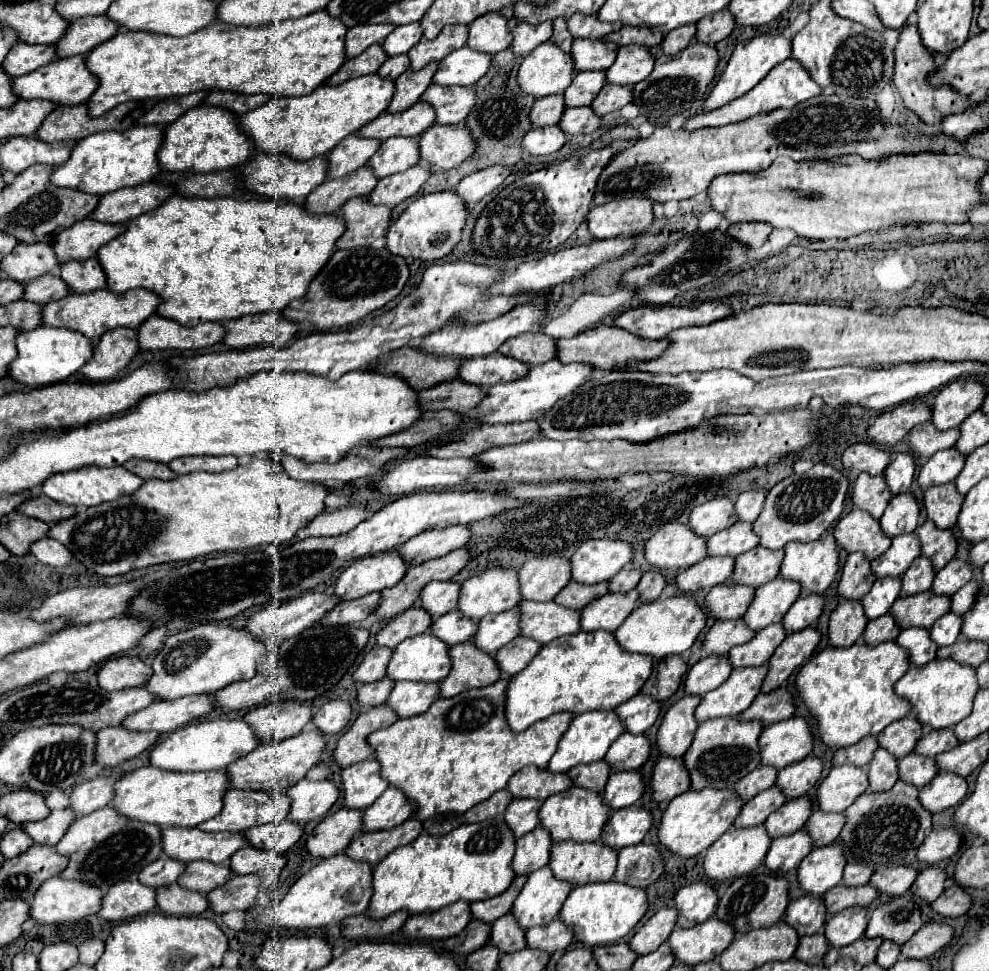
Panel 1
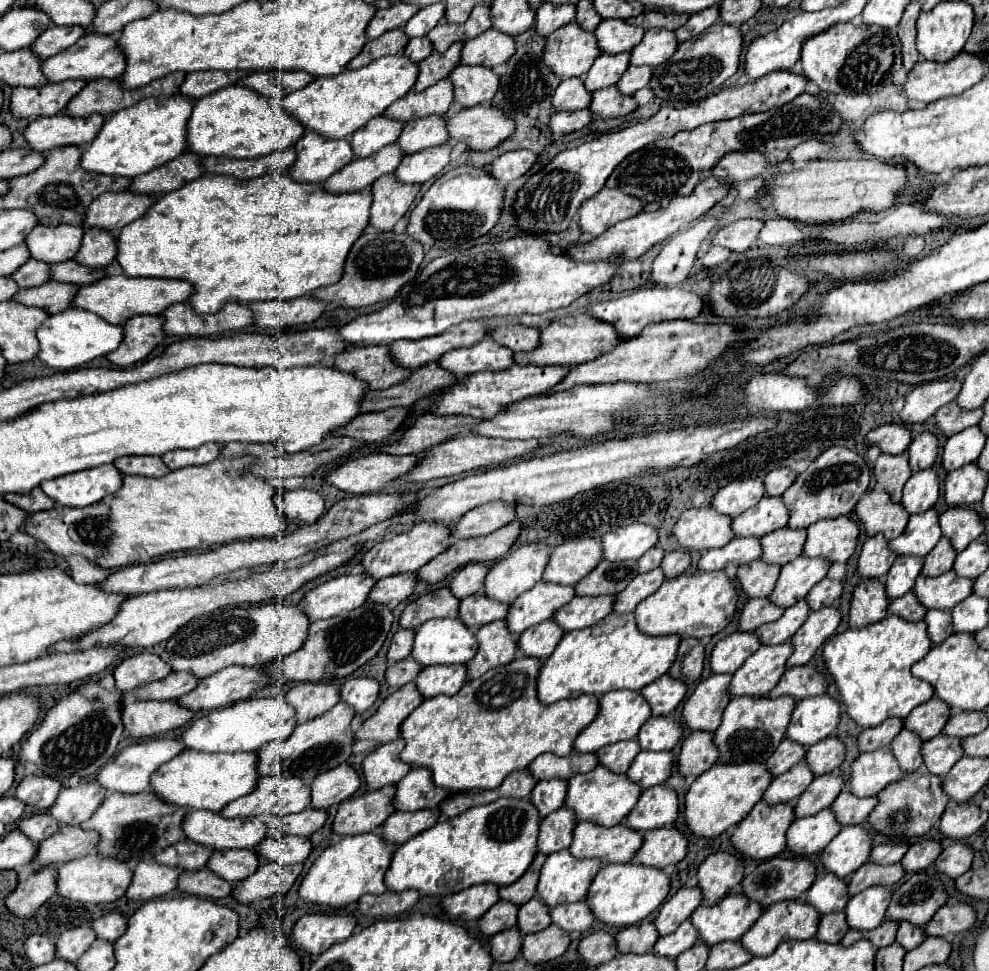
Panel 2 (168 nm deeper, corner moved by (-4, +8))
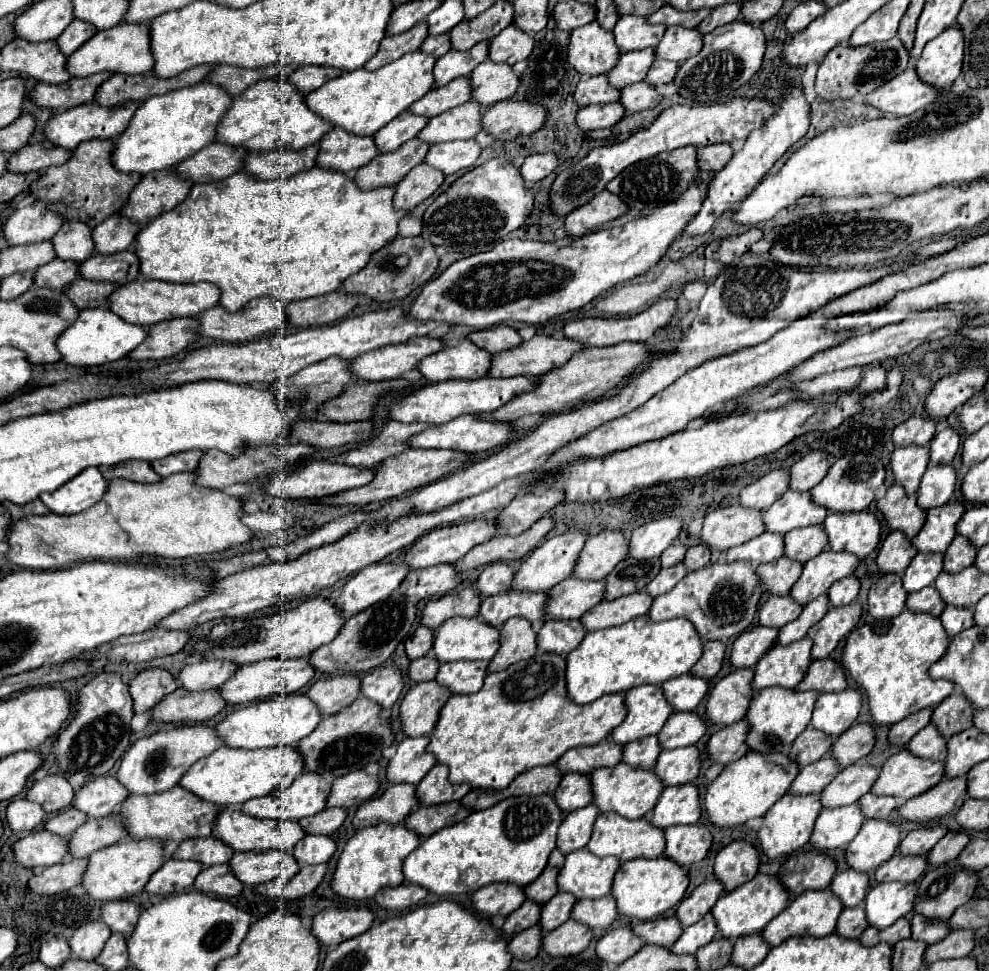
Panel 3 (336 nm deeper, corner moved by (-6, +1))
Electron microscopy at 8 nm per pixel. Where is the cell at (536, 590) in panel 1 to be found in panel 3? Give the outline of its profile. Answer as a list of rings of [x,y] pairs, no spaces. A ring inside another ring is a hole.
[[[605,530],[591,536],[573,568],[577,580],[603,580],[627,552],[627,538],[617,530]]]

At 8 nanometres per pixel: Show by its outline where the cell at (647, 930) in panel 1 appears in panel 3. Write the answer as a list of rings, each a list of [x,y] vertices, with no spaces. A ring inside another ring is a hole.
[[[717,880],[697,886],[691,892],[691,896],[687,896],[675,910],[675,918],[679,920],[681,928],[687,928],[695,920],[701,920],[705,914],[709,914],[711,906],[717,902],[721,894],[723,894],[723,886]]]

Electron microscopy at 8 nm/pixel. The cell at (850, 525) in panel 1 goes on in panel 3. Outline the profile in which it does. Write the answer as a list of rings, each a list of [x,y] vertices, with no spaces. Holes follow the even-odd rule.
[[[897,484],[887,490],[885,498],[877,500],[877,510],[883,514],[889,530],[901,530],[907,538],[913,538],[923,526],[925,510],[919,510],[915,494],[907,496]]]

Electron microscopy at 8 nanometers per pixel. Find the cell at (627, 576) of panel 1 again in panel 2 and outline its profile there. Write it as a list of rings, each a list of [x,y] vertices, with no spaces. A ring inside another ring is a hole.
[[[661,547],[649,549],[649,551],[639,559],[639,573],[647,573],[647,571],[653,571],[655,567],[659,567],[663,557],[665,557],[665,551],[663,551]]]

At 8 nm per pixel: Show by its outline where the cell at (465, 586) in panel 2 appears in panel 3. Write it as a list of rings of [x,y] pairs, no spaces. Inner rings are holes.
[[[495,562],[489,564],[479,578],[475,580],[473,588],[479,592],[479,596],[493,596],[493,594],[501,594],[509,590],[511,578],[513,578],[513,566],[505,564],[505,562]]]

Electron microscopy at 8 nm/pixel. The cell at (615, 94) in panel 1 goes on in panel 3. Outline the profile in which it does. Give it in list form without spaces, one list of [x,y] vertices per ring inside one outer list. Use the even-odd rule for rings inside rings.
[[[653,62],[653,66],[647,72],[645,82],[651,84],[651,86],[669,84],[673,80],[677,68],[679,68],[679,64],[675,64],[675,62]]]

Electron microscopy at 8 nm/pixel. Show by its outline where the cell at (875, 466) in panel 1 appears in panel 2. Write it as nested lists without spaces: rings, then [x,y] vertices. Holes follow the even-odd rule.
[[[903,423],[881,425],[867,435],[869,443],[877,443],[877,447],[881,447],[883,453],[891,453],[891,455],[903,453],[909,447],[911,439],[913,439],[911,429],[905,427]]]

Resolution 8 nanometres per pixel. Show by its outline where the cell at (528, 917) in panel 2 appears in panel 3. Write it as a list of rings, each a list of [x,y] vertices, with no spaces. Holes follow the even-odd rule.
[[[555,894],[547,904],[541,906],[541,918],[539,918],[539,928],[543,932],[551,932],[563,922],[569,920],[571,906],[575,904],[575,898],[571,894]]]

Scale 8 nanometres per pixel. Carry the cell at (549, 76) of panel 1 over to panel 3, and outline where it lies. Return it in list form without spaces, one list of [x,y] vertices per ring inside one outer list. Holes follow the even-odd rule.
[[[597,22],[575,28],[567,42],[567,62],[583,76],[607,74],[619,58],[619,48],[615,46],[611,32],[603,30]]]

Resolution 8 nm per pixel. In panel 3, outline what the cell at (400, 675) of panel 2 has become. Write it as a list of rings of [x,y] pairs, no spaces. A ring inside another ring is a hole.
[[[431,654],[417,658],[409,664],[407,676],[413,682],[425,682],[425,680],[433,680],[435,678],[435,670],[439,668],[439,662],[435,662],[435,658],[431,658]]]

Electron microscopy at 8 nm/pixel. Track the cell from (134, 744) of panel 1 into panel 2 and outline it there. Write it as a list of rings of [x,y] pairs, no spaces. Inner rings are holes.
[[[135,701],[123,707],[123,725],[133,739],[147,739],[183,727],[195,717],[195,711],[177,701]]]

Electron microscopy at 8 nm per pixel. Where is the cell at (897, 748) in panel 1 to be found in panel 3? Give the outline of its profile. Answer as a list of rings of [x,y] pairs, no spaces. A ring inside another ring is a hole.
[[[953,692],[939,706],[933,708],[931,724],[939,730],[943,738],[951,738],[953,734],[971,728],[973,724],[971,716],[973,716],[973,710],[971,706],[967,706],[967,700],[963,698],[963,694]]]

